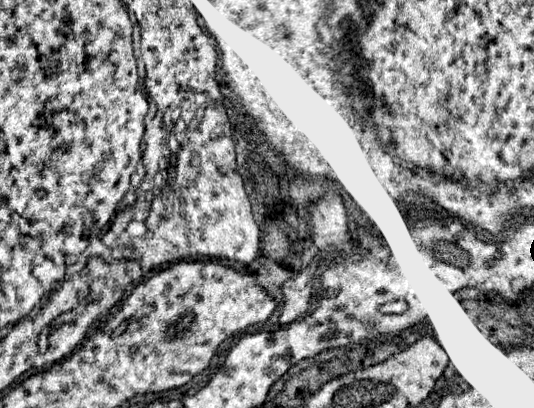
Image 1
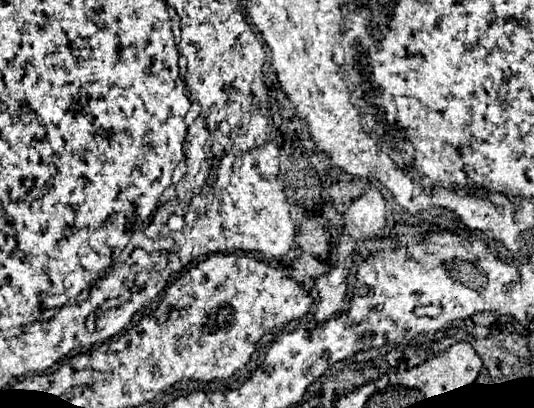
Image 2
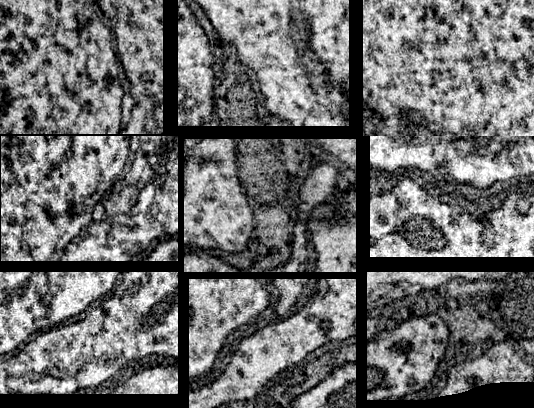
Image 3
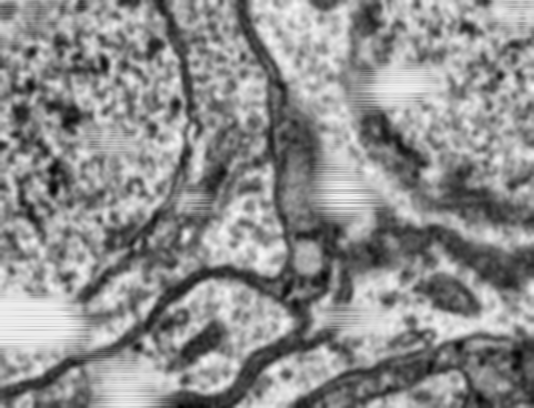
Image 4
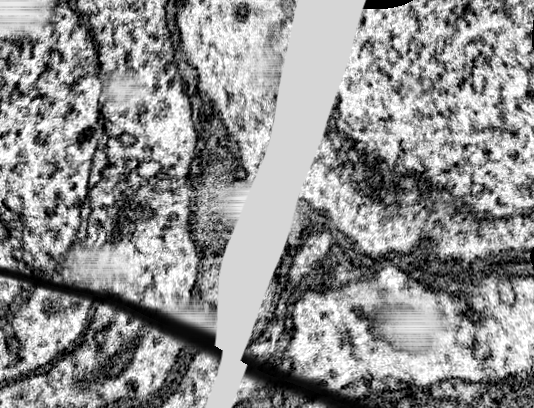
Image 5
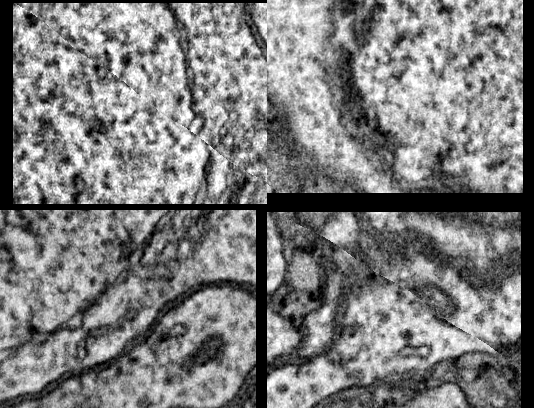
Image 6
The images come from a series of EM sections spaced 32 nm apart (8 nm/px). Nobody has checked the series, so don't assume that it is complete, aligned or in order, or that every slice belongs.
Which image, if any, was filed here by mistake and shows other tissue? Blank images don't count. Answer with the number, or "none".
none

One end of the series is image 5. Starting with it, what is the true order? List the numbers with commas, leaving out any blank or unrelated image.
5, 3, 4, 6, 2, 1

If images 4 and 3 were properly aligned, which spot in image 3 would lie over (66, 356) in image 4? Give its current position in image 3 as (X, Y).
(33, 327)

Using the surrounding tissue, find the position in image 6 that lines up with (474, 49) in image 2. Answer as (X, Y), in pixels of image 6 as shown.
(456, 58)

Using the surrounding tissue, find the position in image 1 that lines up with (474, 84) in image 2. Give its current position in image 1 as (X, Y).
(454, 53)

